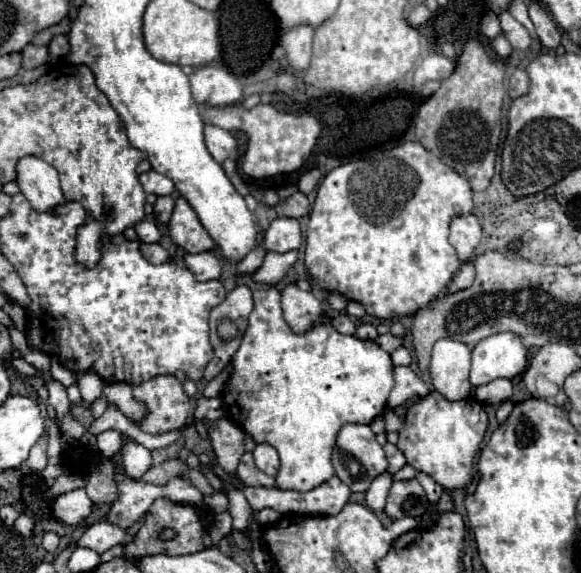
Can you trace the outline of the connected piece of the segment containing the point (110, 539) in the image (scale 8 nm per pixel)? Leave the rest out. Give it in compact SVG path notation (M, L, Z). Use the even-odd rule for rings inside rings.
M95 522L85 530L85 534L79 538L77 546L91 548L97 554L103 554L105 550L109 550L117 544L127 544L131 540L133 540L133 536L127 534L127 530L123 530L119 526L113 526L109 522Z

